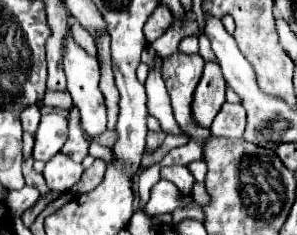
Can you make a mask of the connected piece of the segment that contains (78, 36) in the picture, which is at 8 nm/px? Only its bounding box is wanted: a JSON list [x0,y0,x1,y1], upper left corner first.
[72,22,96,56]

